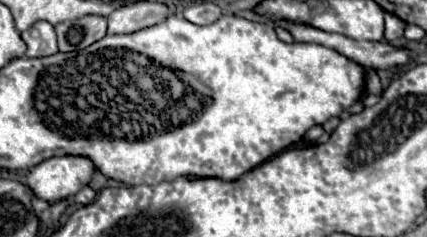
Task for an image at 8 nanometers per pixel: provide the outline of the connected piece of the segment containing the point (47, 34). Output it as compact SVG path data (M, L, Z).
M39 21L31 25L27 31L21 33L21 37L27 45L27 57L47 57L59 51L55 29L47 21Z

